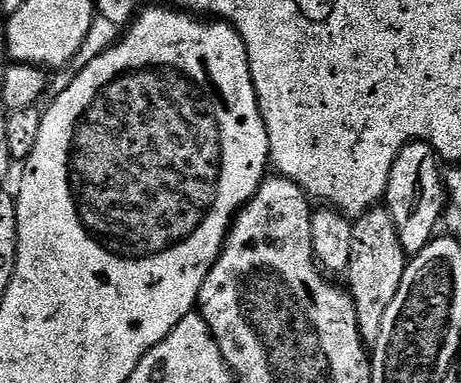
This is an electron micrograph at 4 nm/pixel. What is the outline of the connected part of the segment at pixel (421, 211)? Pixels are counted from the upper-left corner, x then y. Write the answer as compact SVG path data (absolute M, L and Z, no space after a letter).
M412 140L402 147L390 171L384 207L392 214L400 246L410 258L417 256L420 250L424 250L424 246L435 239L434 227L437 224L439 227L444 216L444 172L441 167L438 169L438 164L440 165L440 157L431 144L424 140Z

